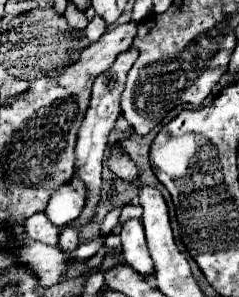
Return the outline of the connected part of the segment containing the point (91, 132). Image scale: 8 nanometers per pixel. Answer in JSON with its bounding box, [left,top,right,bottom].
[58,48,138,254]

